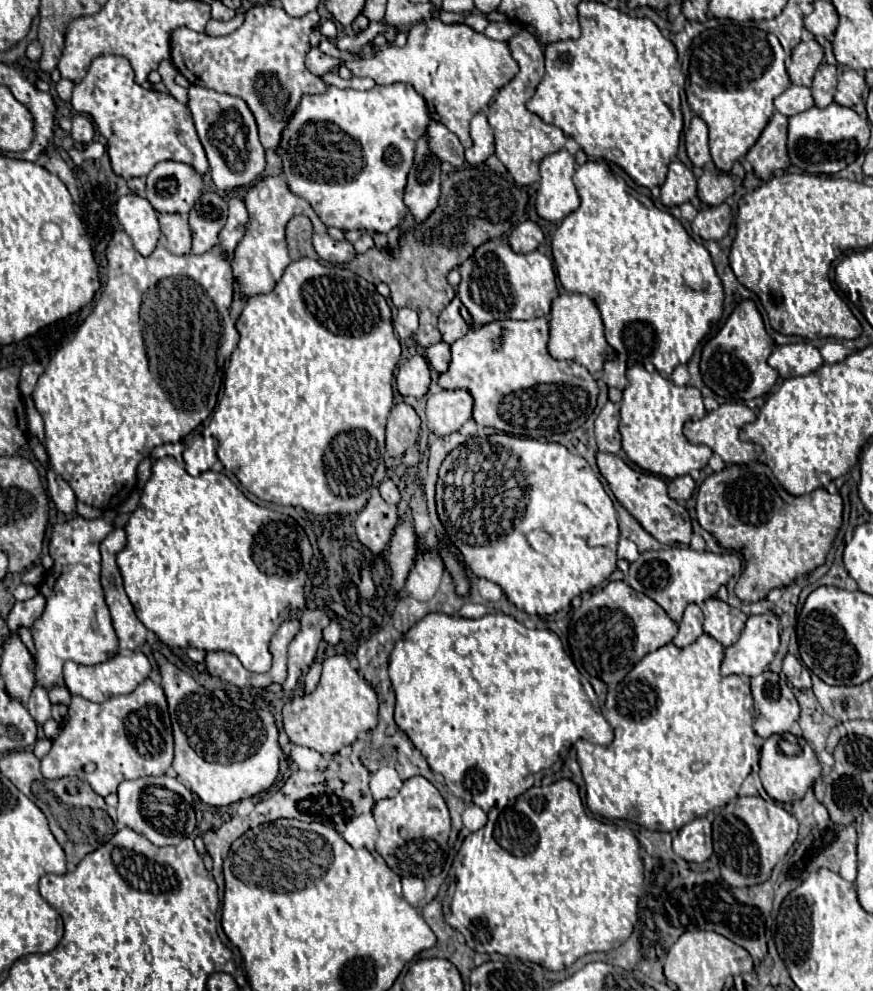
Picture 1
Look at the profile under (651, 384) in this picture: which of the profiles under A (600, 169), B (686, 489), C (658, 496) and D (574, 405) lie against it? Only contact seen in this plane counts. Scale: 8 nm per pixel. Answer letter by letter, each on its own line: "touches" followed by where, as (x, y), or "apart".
A: touches (661, 374)
B: touches (678, 476)
C: touches (643, 469)
D: apart

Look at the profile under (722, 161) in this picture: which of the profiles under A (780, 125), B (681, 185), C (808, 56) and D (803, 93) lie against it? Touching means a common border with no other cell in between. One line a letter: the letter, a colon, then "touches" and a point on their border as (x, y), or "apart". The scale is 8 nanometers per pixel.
A: touches (760, 135)
B: apart
C: touches (788, 76)
D: touches (776, 97)

